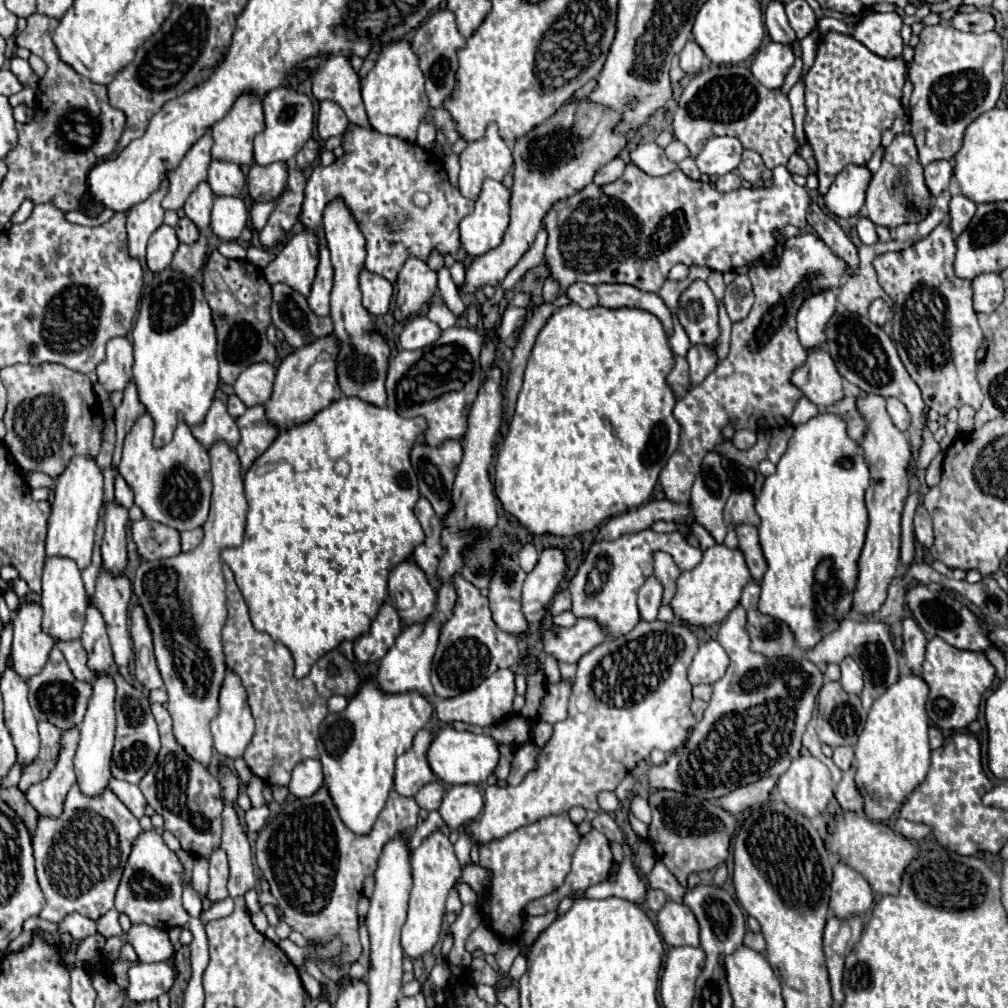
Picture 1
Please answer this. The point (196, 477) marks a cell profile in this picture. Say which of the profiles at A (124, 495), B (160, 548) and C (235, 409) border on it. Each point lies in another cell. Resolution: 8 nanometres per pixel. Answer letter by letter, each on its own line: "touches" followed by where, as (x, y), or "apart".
A: touches (129, 486)
B: touches (162, 523)
C: apart

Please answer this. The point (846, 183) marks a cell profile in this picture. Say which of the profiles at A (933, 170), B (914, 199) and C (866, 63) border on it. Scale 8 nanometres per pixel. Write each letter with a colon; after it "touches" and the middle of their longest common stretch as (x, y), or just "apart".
A: apart
B: touches (865, 191)
C: touches (841, 171)

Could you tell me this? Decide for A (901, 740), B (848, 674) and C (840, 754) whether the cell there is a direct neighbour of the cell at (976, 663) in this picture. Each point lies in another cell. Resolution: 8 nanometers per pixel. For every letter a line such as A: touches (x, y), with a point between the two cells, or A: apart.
A: touches (926, 699)
B: apart
C: apart

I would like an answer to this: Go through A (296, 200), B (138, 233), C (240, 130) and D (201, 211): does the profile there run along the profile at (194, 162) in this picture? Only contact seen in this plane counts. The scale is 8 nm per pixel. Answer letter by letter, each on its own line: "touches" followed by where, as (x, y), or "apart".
A: apart
B: touches (165, 193)
C: touches (213, 142)
D: touches (192, 191)

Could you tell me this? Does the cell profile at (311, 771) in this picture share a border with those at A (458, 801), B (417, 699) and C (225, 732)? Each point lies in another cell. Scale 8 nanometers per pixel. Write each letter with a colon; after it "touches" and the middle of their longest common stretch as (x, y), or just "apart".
A: apart
B: touches (321, 770)
C: apart

